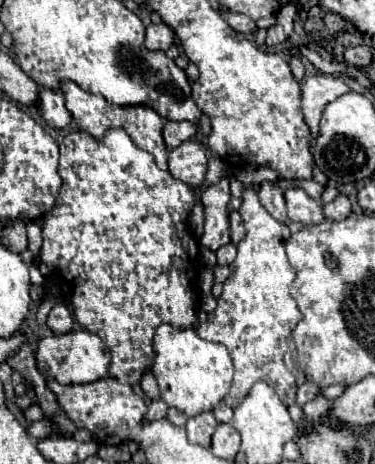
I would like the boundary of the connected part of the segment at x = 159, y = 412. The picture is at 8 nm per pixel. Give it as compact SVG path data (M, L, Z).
M154 400L154 402L150 402L148 412L146 412L146 416L144 416L144 422L152 422L152 420L164 418L164 416L166 416L166 410L168 410L168 406L166 406L164 400Z

